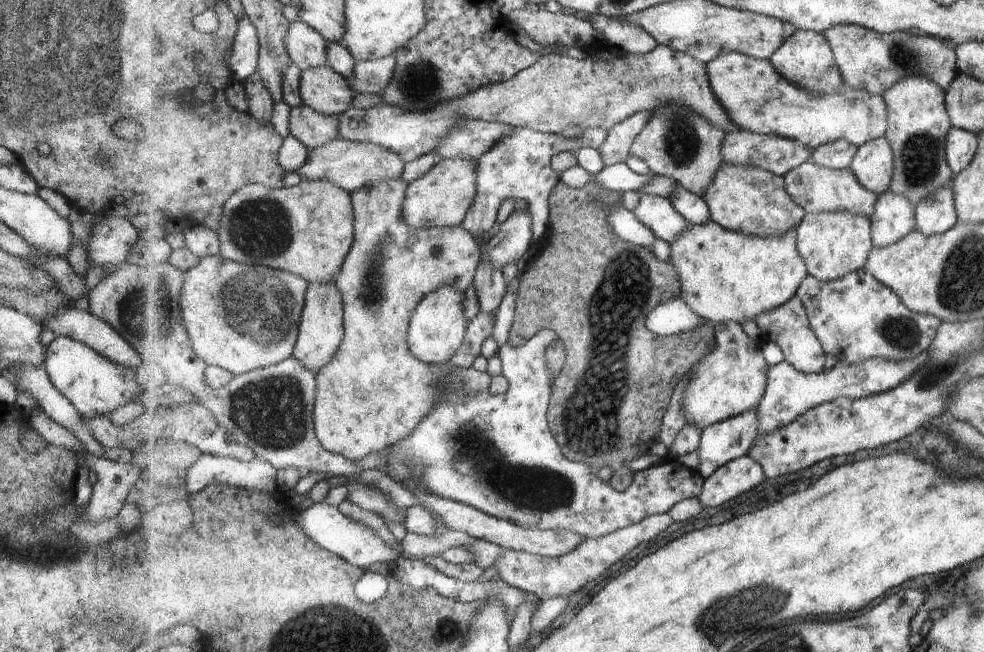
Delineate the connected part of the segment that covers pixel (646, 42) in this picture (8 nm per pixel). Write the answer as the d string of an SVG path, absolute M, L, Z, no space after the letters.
M573 12L577 19L589 18L592 27L599 30L606 37L606 41L611 45L633 55L647 55L656 50L660 45L657 40L643 28L633 26L625 20L615 20L607 16L591 16Z

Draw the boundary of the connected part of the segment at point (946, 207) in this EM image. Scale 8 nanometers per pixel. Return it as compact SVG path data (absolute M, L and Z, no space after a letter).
M951 187L937 188L931 192L921 204L915 207L917 230L925 236L943 234L955 225L955 210L953 208L953 194Z

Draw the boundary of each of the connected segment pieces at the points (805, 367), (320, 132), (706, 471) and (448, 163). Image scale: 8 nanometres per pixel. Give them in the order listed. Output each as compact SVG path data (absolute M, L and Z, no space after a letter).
M796 295L789 303L771 310L755 318L754 322L761 328L766 340L775 342L784 353L788 361L796 370L806 374L821 373L826 371L825 360L827 354L821 346L821 342L815 336L811 328L809 316L801 298Z
M309 106L293 108L289 122L291 135L308 149L339 139L339 118L320 114Z
M753 408L733 419L707 426L698 449L699 464L695 469L705 479L737 458L748 455L758 440L759 410Z
M471 158L444 159L426 176L407 186L403 220L409 228L451 228L463 225L477 198L477 161Z

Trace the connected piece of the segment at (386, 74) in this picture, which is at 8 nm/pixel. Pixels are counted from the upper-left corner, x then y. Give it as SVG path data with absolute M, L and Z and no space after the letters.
M393 55L375 61L358 62L355 64L353 76L347 78L347 84L354 93L365 96L379 95L389 86L393 70L395 70Z

